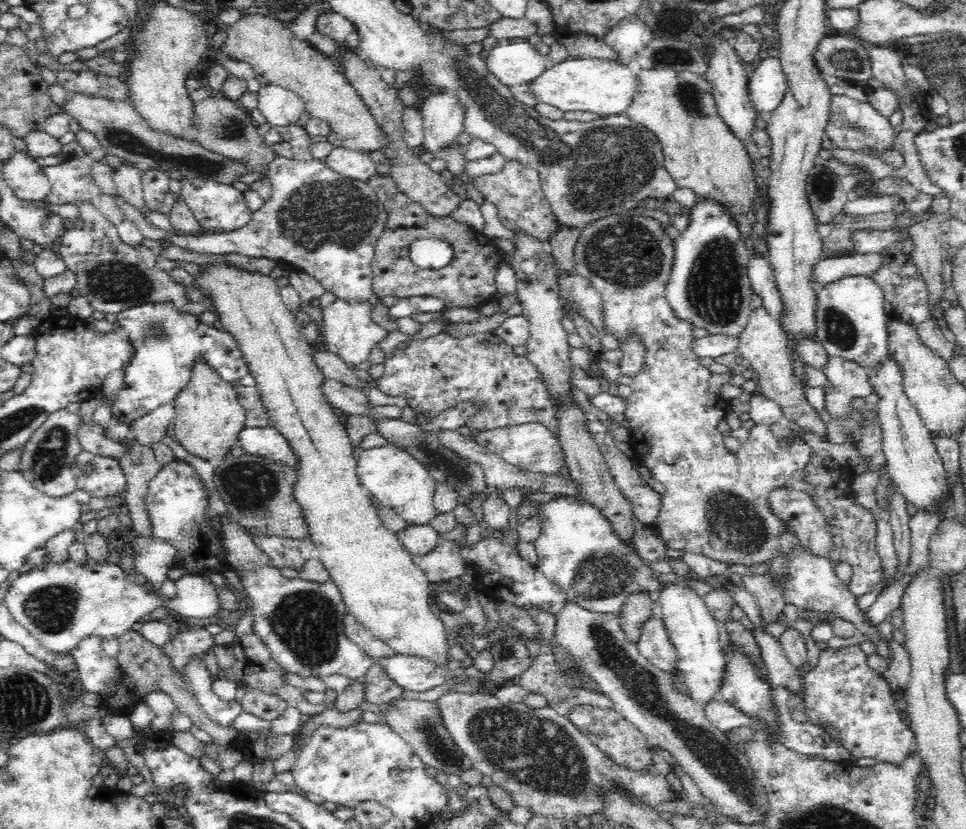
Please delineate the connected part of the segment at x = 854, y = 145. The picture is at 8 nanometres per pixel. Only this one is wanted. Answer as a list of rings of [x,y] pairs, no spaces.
[[[832,95],[825,136],[832,141],[833,146],[869,153],[880,158],[886,152],[896,150],[898,129],[892,128],[888,117],[880,114],[869,102],[857,101],[847,95]]]

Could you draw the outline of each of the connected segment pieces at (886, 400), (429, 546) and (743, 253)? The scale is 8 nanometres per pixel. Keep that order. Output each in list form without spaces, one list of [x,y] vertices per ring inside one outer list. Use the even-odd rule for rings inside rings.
[[[886,353],[880,362],[870,367],[868,381],[873,394],[878,396],[875,410],[878,414],[879,423],[882,428],[882,451],[887,462],[888,471],[893,478],[895,487],[906,497],[906,501],[918,508],[936,508],[944,502],[945,490],[947,489],[947,474],[943,460],[937,452],[935,440],[932,434],[923,426],[918,411],[911,406],[910,400],[905,394],[904,370],[898,359],[892,353]]]
[[[408,525],[395,535],[412,556],[428,554],[440,540],[440,533],[432,525]]]
[[[712,201],[698,202],[691,208],[690,222],[676,238],[674,246],[674,266],[666,286],[666,300],[676,317],[704,328],[710,334],[739,335],[746,326],[752,312],[750,298],[753,290],[748,278],[750,251],[745,247],[737,221],[728,216],[722,206]]]

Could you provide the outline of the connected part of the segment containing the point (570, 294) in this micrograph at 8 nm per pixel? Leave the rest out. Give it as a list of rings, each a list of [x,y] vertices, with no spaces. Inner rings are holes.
[[[559,268],[558,271],[560,271],[558,284],[560,285],[561,301],[562,306],[564,306],[564,312],[567,314],[565,308],[570,303],[578,303],[578,305],[584,309],[582,315],[586,315],[588,320],[596,325],[598,332],[602,335],[609,334],[609,332],[603,328],[603,322],[601,321],[599,294],[589,287],[587,279],[582,278],[575,271],[572,272],[572,276],[565,274],[565,272],[559,270]]]

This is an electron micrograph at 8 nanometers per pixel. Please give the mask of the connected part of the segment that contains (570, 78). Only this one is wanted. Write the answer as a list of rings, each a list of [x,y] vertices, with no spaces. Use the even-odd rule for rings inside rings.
[[[569,58],[562,64],[549,66],[544,74],[538,76],[525,89],[532,91],[538,101],[550,103],[564,112],[584,110],[595,112],[600,117],[607,117],[626,112],[634,96],[640,93],[641,86],[637,69],[631,64],[600,58]]]

